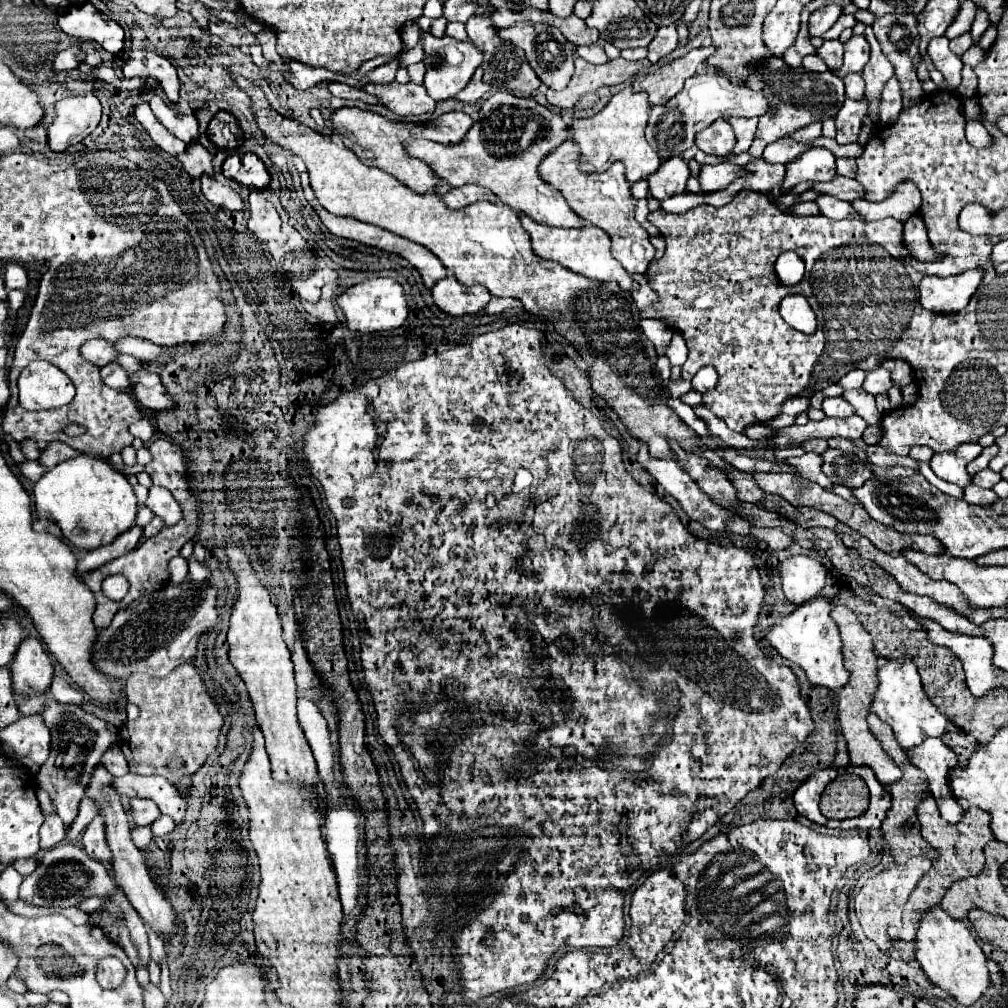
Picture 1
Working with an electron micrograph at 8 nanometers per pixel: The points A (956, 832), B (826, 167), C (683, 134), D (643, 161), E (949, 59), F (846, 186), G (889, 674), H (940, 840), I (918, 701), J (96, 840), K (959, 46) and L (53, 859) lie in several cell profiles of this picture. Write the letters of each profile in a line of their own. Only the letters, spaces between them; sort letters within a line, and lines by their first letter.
A H
B
C
D
E
F
G I
J
K
L

